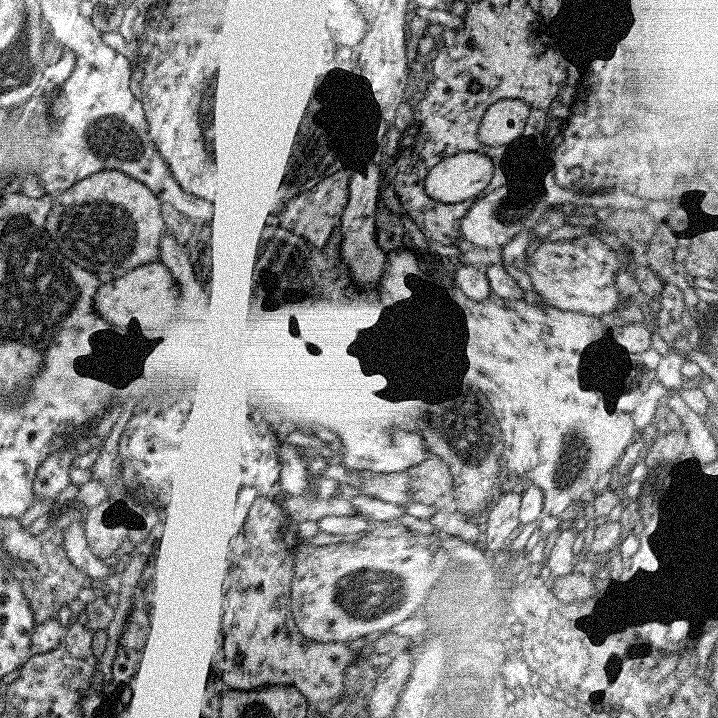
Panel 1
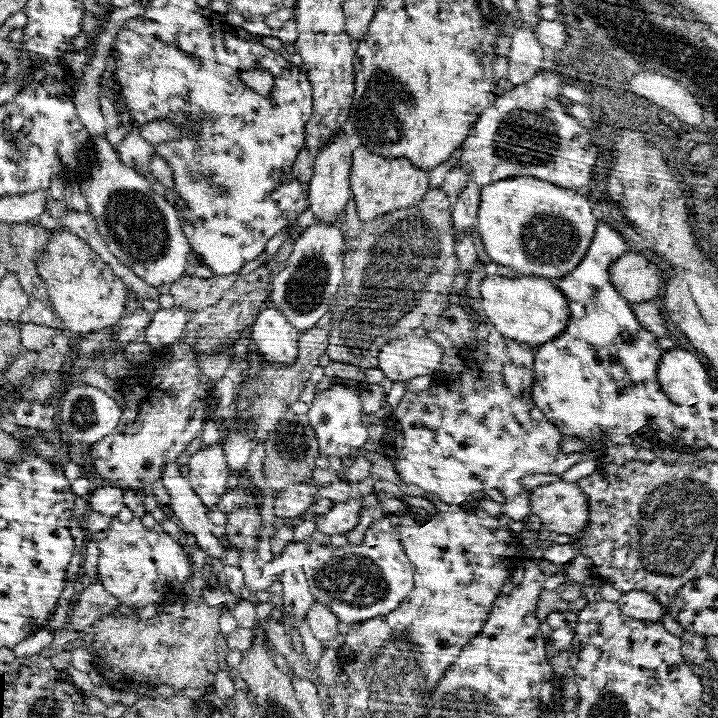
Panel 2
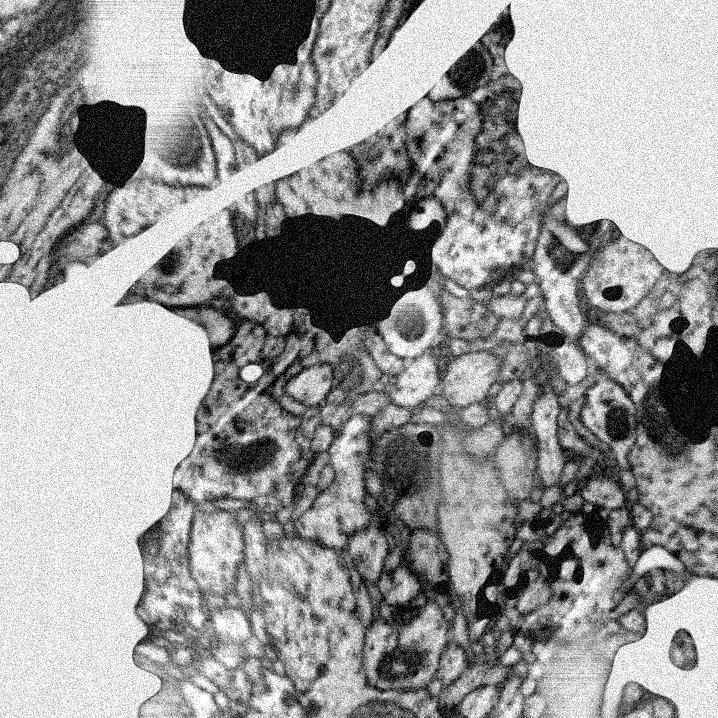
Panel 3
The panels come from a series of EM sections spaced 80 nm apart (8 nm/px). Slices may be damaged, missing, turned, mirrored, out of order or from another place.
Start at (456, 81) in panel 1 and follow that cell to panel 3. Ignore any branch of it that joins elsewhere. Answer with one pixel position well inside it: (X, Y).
(486, 235)

